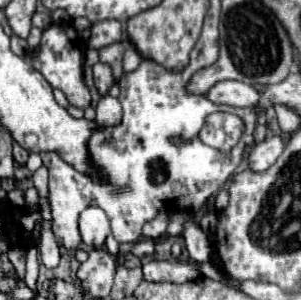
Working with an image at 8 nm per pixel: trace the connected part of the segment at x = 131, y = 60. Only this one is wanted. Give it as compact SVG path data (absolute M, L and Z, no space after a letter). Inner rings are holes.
M129 47L125 51L125 57L123 57L123 69L125 71L133 71L133 69L137 69L139 63L141 63L141 55L137 53L135 47Z

